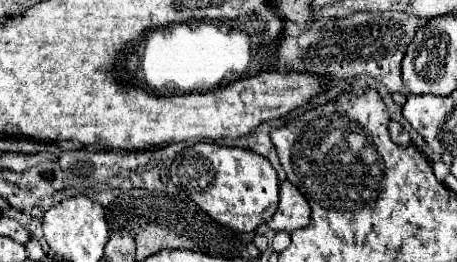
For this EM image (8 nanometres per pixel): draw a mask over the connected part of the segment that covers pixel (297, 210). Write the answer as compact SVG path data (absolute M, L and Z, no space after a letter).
M290 180L280 184L280 204L266 224L272 232L294 232L310 224L308 200Z

